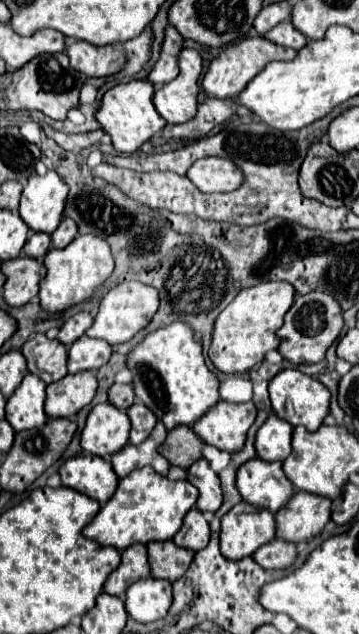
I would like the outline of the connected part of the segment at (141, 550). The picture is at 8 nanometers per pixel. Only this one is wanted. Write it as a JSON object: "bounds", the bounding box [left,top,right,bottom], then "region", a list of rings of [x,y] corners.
{"bounds":[105,543,151,599],"region":[[[135,543],[133,547],[125,549],[121,555],[121,565],[109,575],[109,579],[105,581],[105,591],[109,595],[115,595],[119,599],[123,599],[125,591],[139,579],[145,579],[151,575],[151,567],[149,567],[149,555],[147,555],[147,547],[141,543]]]}

